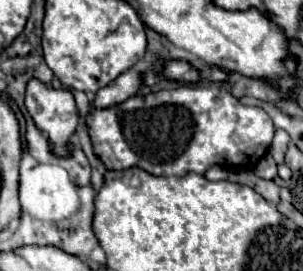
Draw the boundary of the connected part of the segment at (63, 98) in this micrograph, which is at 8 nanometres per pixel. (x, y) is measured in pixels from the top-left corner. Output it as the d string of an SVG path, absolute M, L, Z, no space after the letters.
M31 79L27 85L25 107L37 129L49 137L51 151L57 157L69 157L69 141L79 123L79 111L73 95Z

